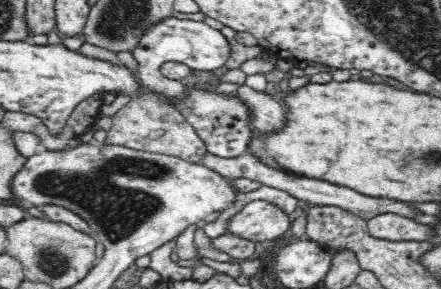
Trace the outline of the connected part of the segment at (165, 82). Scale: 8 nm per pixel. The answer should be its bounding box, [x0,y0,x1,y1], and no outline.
[130,17,230,98]

